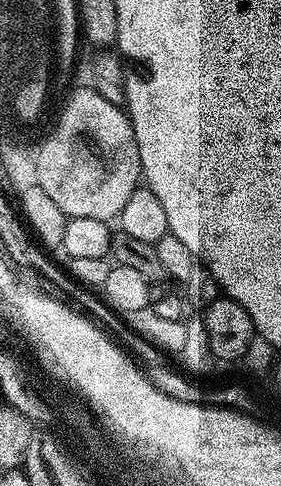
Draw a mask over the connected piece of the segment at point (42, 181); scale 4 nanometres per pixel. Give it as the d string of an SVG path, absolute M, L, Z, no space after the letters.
M92 88L77 90L60 111L58 128L37 151L38 184L69 218L112 223L120 219L123 204L135 192L141 177L139 148L124 109L103 100Z

